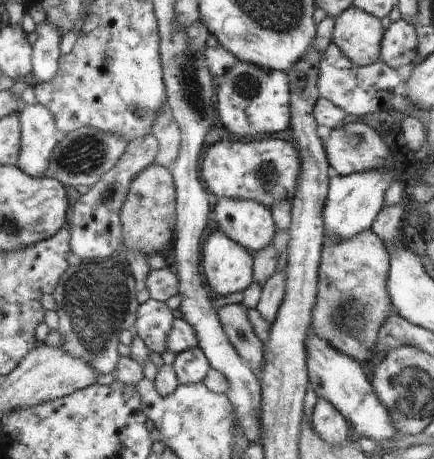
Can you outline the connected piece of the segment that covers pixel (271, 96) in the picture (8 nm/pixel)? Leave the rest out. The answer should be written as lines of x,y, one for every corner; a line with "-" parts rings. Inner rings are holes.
237,61
224,76
215,80
214,110
217,121
232,135
252,137
274,135
290,124
290,99
288,81
284,72
267,71
257,66

